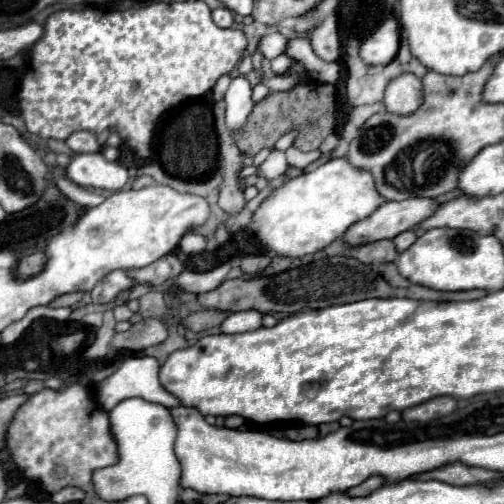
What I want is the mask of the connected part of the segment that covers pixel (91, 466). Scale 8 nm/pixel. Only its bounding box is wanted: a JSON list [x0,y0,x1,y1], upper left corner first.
[8,383,118,493]

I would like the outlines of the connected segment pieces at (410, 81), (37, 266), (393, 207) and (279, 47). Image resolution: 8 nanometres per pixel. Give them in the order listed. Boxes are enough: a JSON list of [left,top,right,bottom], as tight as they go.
[[384,73,422,115],[16,253,46,279],[344,197,440,245],[258,33,286,59]]

